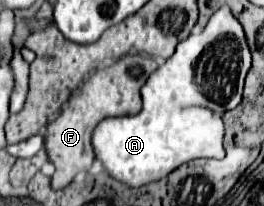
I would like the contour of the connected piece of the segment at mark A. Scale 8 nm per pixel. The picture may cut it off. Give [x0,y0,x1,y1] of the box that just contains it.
[91,26,247,188]

